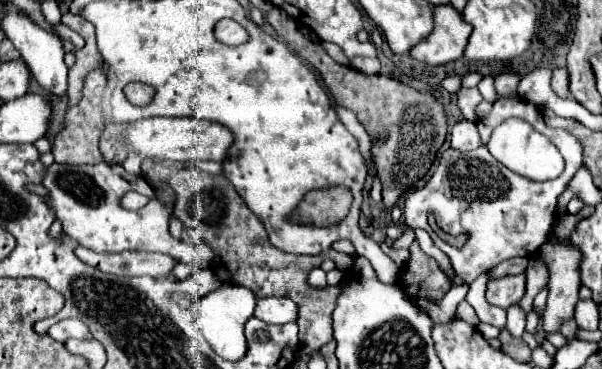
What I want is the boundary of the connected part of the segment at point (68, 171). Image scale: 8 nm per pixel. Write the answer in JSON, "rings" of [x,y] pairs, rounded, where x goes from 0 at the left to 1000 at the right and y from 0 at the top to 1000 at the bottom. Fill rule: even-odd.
{"rings":[[[90,439],[76,455],[73,504],[80,509],[80,531],[86,531],[86,564],[93,575],[93,591],[103,602],[106,629],[130,650],[136,667],[156,683],[269,683],[296,710],[306,710],[309,656],[289,650],[279,629],[286,553],[266,547],[252,504],[236,477],[219,477],[203,450],[179,439],[146,450],[113,450]],[[216,515],[239,526],[246,537],[246,553],[233,569],[203,564],[199,542]]]}

